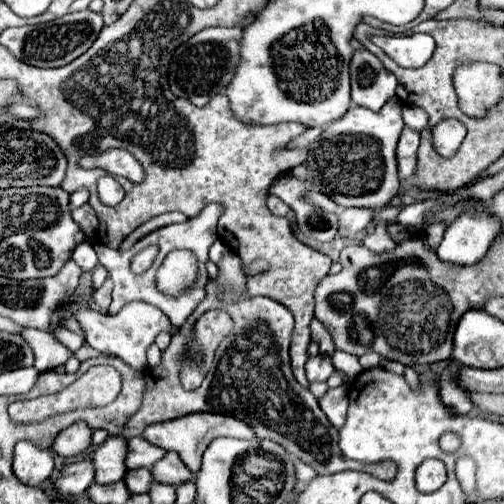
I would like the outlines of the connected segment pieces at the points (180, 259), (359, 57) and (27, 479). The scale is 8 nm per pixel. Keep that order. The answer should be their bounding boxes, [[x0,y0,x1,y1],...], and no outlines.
[[157,250,197,296],[349,50,397,110],[13,440,53,486]]

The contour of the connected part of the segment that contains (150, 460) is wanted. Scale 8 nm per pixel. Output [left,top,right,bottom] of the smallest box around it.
[125,436,165,470]

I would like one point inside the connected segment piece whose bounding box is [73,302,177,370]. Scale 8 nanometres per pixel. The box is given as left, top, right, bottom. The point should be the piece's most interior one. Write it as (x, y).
(126, 335)

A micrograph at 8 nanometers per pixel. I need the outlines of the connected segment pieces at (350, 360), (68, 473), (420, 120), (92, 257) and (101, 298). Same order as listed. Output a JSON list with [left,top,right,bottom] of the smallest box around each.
[[331,350,363,382],[53,460,93,496],[402,104,428,132],[72,241,98,271],[93,277,112,310]]

